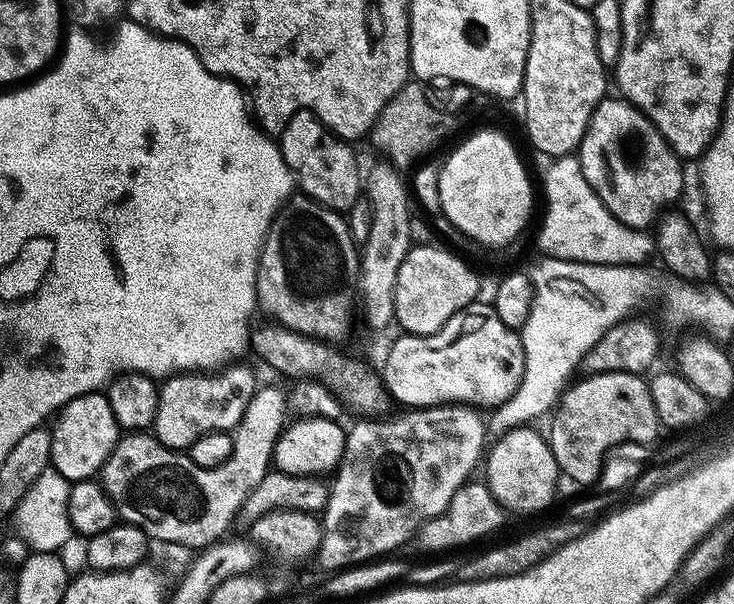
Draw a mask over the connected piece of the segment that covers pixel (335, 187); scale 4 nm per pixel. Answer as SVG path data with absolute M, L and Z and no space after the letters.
M309 108L298 110L284 123L284 131L279 137L280 153L284 156L286 166L292 171L299 191L311 200L317 200L333 210L347 210L354 201L362 196L362 168L356 165L356 156L352 153L353 145L349 141L335 136Z

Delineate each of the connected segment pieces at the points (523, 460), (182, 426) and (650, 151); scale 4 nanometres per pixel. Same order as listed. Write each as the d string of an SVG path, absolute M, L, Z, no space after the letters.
M521 426L518 428L512 428L509 432L497 435L495 437L496 445L491 445L490 451L487 453L486 456L486 464L488 460L488 477L486 477L486 483L488 485L488 488L492 493L494 494L494 498L504 509L506 509L509 513L512 512L540 512L543 510L543 508L548 508L552 504L552 499L556 496L556 483L559 482L559 480L562 480L562 473L560 471L560 467L558 466L558 462L554 458L554 454L552 453L552 445L549 443L549 441L546 439L545 433L544 436L540 432L535 432L535 427L532 426Z
M232 362L219 370L189 370L172 374L159 385L154 435L168 448L187 450L211 432L232 432L258 387L256 376L244 362Z
M623 98L615 99L601 100L590 118L578 149L582 174L620 224L648 230L683 194L685 165L646 114Z

